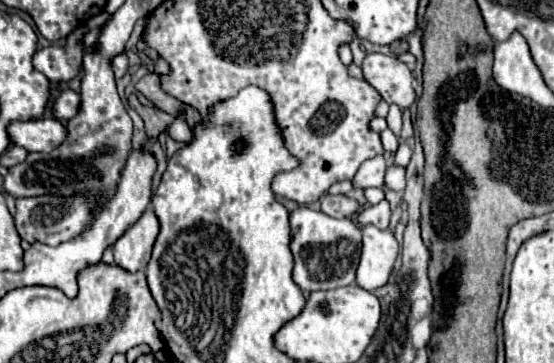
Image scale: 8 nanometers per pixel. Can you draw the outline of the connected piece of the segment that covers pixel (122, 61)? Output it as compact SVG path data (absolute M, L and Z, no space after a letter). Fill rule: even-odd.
M122 52L122 54L116 54L112 60L110 60L110 66L114 70L114 76L116 78L122 78L124 72L128 70L128 56Z

